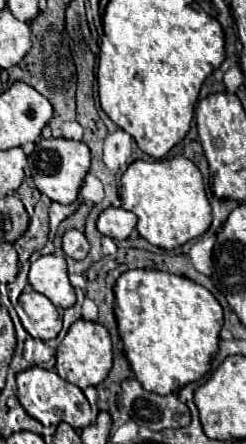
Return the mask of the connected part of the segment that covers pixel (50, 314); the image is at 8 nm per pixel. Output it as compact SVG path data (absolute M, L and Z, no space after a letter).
M23 291L18 307L16 312L31 337L47 341L59 335L61 315L45 295L37 291Z

